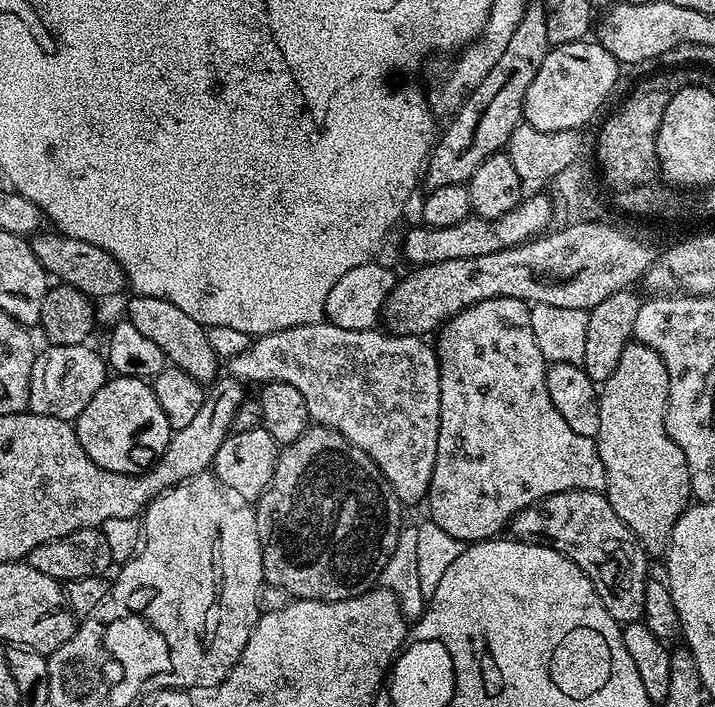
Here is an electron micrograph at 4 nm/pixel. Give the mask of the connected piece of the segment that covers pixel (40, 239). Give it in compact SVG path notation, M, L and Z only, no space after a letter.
M41 230L35 233L30 243L34 250L34 258L38 258L45 272L59 278L65 284L74 286L89 298L112 296L115 292L126 288L126 277L122 266L109 252L102 250L97 244L82 242L78 238L65 236L64 233L55 230Z

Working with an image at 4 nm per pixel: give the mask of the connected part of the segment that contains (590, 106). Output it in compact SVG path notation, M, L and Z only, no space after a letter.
M585 38L549 47L546 58L542 58L542 66L538 66L538 74L534 74L534 82L530 82L524 99L523 119L536 130L571 132L583 129L583 124L595 118L596 111L615 90L621 68L617 57L607 52L603 44L590 41Z

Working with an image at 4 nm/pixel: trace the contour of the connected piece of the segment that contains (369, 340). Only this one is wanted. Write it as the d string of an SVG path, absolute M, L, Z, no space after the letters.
M327 322L319 324L303 324L287 328L281 332L269 332L266 336L253 339L242 354L231 357L227 361L227 375L236 377L241 382L247 380L260 380L259 382L275 382L277 384L289 384L306 398L306 410L309 417L317 425L332 428L340 432L360 453L366 454L372 461L377 473L386 481L387 487L391 488L396 499L405 505L412 504L415 500L423 501L428 494L430 478L434 474L434 458L438 454L438 422L440 421L440 361L436 359L436 353L431 343L419 336L393 336L384 330L346 330Z

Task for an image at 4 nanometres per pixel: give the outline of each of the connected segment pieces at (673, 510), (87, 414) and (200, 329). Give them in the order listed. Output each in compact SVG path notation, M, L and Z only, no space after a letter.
M630 342L624 347L624 357L618 362L618 366L614 366L614 374L610 374L608 381L602 386L602 391L598 396L600 405L600 430L598 439L596 440L596 449L600 451L600 457L606 468L606 495L618 514L618 518L623 520L625 524L631 527L632 533L637 536L639 543L643 545L649 553L655 554L656 551L667 549L669 547L672 531L678 522L678 518L690 506L692 495L692 475L688 469L688 463L684 457L684 452L676 445L676 440L666 430L666 422L664 416L668 412L668 375L666 374L666 366L664 359L657 354L653 348L639 342Z
M119 374L105 380L104 385L90 398L90 402L86 402L82 414L74 421L74 427L78 442L82 442L82 450L86 450L86 454L94 463L111 472L133 474L151 468L160 459L174 431L166 414L162 414L162 406L158 406L158 398L154 394L151 383L139 376Z
M139 294L131 297L133 300L128 304L126 318L131 324L142 330L150 342L155 342L164 352L164 359L171 367L181 368L190 378L201 382L209 382L216 376L216 363L218 357L216 351L210 346L205 325L199 324L190 314L185 314L174 306L174 302L164 298L153 296L141 296Z

